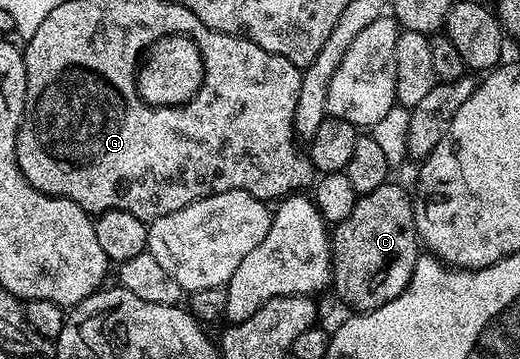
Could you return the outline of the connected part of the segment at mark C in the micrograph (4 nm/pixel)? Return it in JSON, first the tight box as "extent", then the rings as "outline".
{"extent":[330,181,422,313],"outline":[[[389,181],[378,185],[374,193],[366,193],[359,196],[346,221],[335,224],[330,231],[330,246],[332,249],[332,282],[336,287],[336,295],[352,307],[353,312],[363,313],[373,311],[386,301],[394,301],[403,291],[408,288],[412,280],[414,265],[422,254],[422,240],[416,234],[416,208],[413,196],[404,187],[399,187],[395,181]]]}

